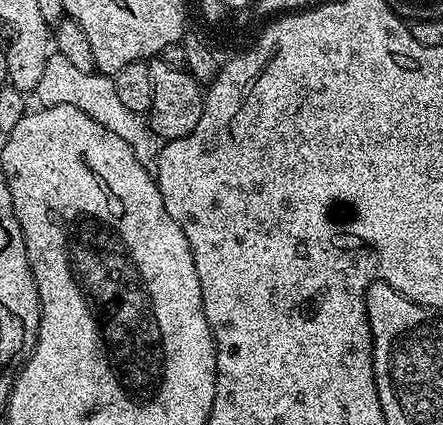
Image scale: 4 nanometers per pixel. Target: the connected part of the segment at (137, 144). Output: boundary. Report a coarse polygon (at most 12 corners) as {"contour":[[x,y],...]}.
{"contour":[[48,57],[34,96],[118,134],[155,173],[162,141],[112,76]]}

